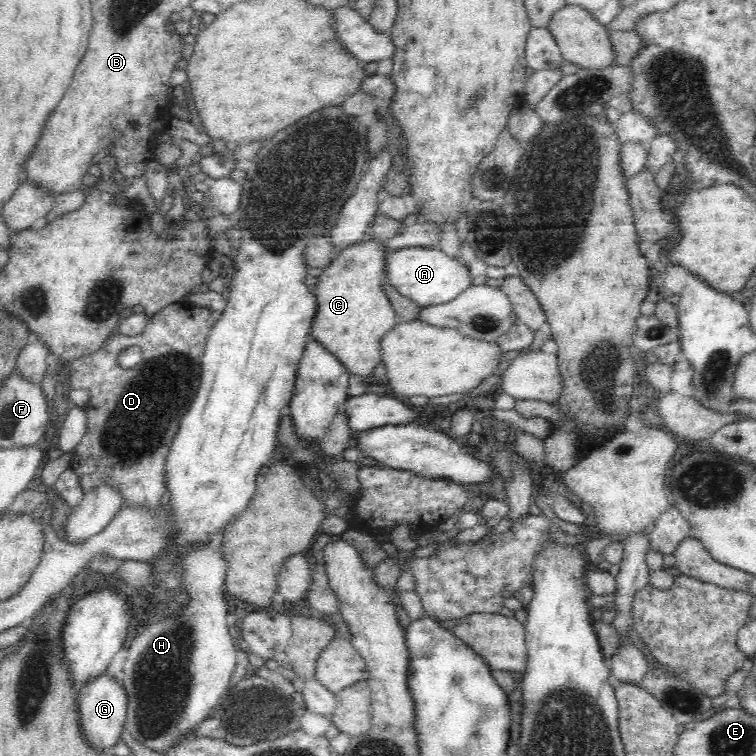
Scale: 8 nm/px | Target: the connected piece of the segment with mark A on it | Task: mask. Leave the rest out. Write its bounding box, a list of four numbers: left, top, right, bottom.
[385,246,470,307]

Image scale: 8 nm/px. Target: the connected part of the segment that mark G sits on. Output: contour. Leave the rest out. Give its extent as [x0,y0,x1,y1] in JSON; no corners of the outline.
[77,673,128,752]

